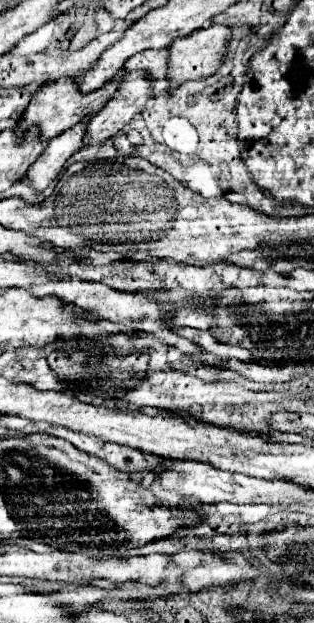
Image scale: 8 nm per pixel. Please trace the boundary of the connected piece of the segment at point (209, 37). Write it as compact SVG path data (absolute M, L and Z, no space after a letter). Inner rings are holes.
M211 24L205 30L197 30L185 38L177 38L169 46L171 58L169 58L167 78L171 80L171 86L179 86L181 82L187 82L187 80L203 80L203 78L213 76L225 60L225 54L229 48L229 38L231 38L231 28L221 26L221 24Z

